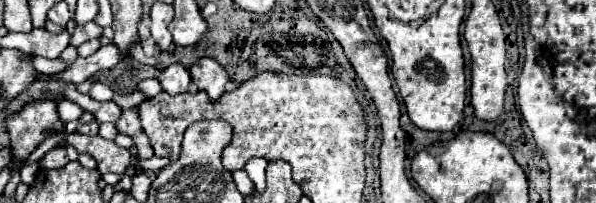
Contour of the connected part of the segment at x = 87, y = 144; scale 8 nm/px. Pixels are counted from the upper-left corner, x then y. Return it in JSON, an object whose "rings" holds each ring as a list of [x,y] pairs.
{"rings":[[[71,133],[67,137],[67,143],[73,145],[77,151],[87,151],[89,155],[93,155],[97,161],[97,171],[101,175],[105,175],[109,171],[125,173],[125,169],[129,167],[129,161],[131,161],[129,151],[117,147],[113,141],[101,139],[99,135],[89,137],[89,135]]]}

